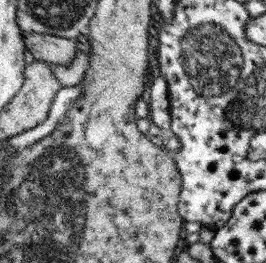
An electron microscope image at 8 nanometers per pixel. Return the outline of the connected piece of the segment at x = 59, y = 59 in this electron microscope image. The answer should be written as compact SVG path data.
M23 34L24 48L34 60L42 60L53 65L70 65L81 42L59 38L49 34Z

